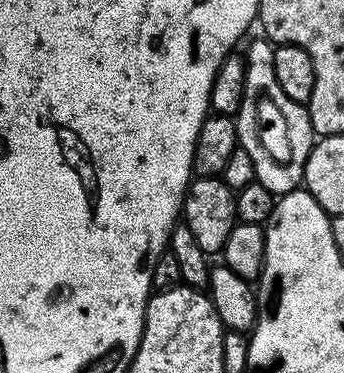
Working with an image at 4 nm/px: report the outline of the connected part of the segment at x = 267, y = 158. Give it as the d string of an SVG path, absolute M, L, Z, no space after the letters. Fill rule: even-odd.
M269 41L254 42L250 51L245 51L246 87L242 93L242 109L236 115L238 128L238 146L252 156L252 168L257 182L264 184L268 192L276 196L291 194L303 185L302 173L306 167L306 158L310 154L312 145L312 131L310 116L305 105L288 100L278 89L278 81L274 75L274 46ZM275 94L275 98L270 98ZM261 110L271 110L274 114L287 114L286 126L290 129L290 159L283 164L264 143L258 139L258 113Z

